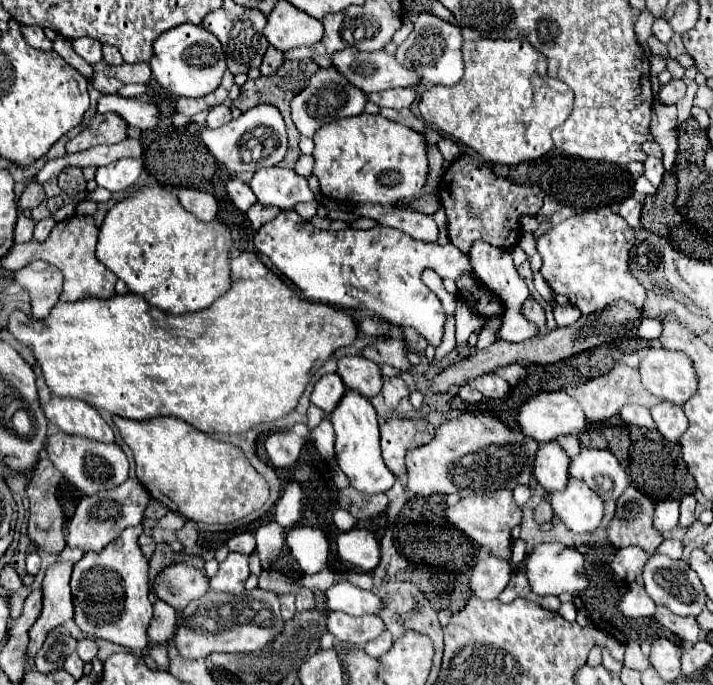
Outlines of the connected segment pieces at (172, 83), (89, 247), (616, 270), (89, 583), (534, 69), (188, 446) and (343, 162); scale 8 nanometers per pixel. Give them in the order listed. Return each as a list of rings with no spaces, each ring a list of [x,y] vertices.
[[[193,24],[175,26],[155,40],[153,50],[155,50],[155,56],[149,62],[153,76],[163,90],[175,96],[201,98],[211,94],[221,84],[223,72],[227,70],[225,54],[219,38],[207,32],[203,26],[193,26]]]
[[[75,214],[63,222],[57,222],[45,242],[31,240],[27,244],[15,244],[9,250],[9,254],[5,258],[1,258],[1,264],[3,264],[3,268],[10,271],[19,270],[34,260],[45,260],[45,262],[57,266],[65,278],[59,302],[77,302],[77,300],[83,300],[89,296],[91,298],[111,298],[111,296],[115,296],[117,276],[95,258],[97,234],[99,234],[99,226],[95,224],[93,216]]]
[[[609,206],[575,214],[537,238],[543,266],[541,276],[553,292],[569,298],[583,314],[603,310],[615,300],[627,300],[643,310],[645,288],[629,272],[629,250],[635,244],[635,230]]]
[[[142,524],[125,528],[121,536],[101,552],[87,552],[71,574],[75,624],[93,638],[109,640],[133,652],[149,646],[147,628],[153,618],[153,604],[149,602],[149,564],[137,544],[141,532]]]
[[[525,38],[521,40],[475,40],[463,42],[465,74],[463,78],[449,86],[433,86],[423,92],[419,100],[421,118],[433,128],[457,138],[461,144],[479,152],[487,162],[499,164],[519,164],[545,156],[553,148],[551,132],[563,124],[563,120],[573,110],[573,92],[561,80],[553,80],[547,74],[547,60],[537,52]]]
[[[113,416],[125,444],[133,450],[137,478],[153,500],[193,522],[217,524],[236,522],[259,510],[269,498],[269,486],[249,464],[245,454],[229,444],[213,440],[191,424],[175,416],[153,420],[127,420]]]
[[[359,114],[335,120],[319,128],[313,136],[313,174],[319,178],[321,194],[339,202],[379,202],[397,204],[417,198],[429,174],[423,134],[383,118],[381,114]]]

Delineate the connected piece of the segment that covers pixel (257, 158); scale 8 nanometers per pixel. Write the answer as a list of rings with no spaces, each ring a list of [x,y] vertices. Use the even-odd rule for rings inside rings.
[[[259,104],[217,130],[205,128],[201,132],[201,140],[215,156],[215,160],[221,162],[231,174],[257,172],[261,168],[277,166],[287,152],[287,132],[285,132],[283,116],[271,104]]]

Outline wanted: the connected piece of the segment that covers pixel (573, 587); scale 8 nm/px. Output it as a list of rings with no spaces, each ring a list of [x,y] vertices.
[[[539,544],[531,550],[531,554],[525,560],[525,574],[529,578],[531,590],[535,594],[553,594],[559,596],[563,592],[577,594],[589,586],[585,568],[583,568],[583,554],[575,548],[563,546],[563,544]]]

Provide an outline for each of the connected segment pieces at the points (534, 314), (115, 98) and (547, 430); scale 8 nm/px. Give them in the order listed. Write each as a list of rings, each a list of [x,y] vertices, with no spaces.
[[[529,298],[529,300],[523,304],[523,314],[525,314],[529,320],[533,320],[533,322],[539,326],[539,330],[545,328],[545,314],[543,314],[543,308],[541,308],[533,298]]]
[[[109,94],[101,96],[97,104],[97,112],[115,112],[119,114],[127,124],[139,128],[139,130],[149,130],[157,126],[159,120],[159,110],[153,102],[143,102],[139,98],[123,98],[119,94]]]
[[[543,392],[519,408],[521,432],[547,444],[563,434],[585,428],[587,418],[581,404],[567,392]]]

